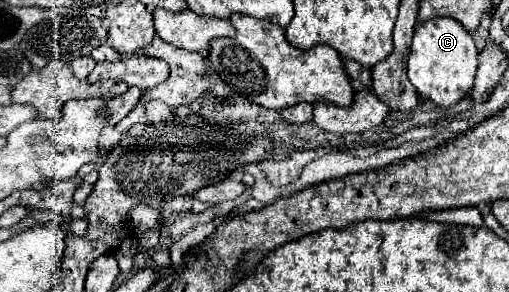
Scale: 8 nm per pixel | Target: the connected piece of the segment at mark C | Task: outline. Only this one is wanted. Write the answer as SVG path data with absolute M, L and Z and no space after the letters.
M431 18L417 24L407 56L407 76L423 98L429 98L439 106L457 104L471 90L477 64L475 42L455 18Z

